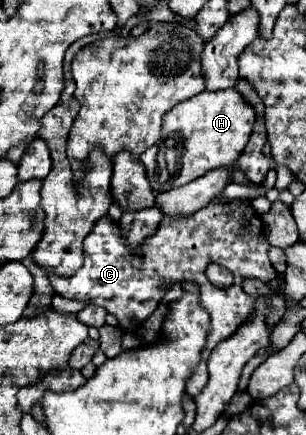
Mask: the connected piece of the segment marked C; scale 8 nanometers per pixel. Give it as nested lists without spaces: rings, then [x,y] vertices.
[[[213,199],[197,213],[185,217],[163,217],[157,231],[149,235],[137,249],[131,249],[123,241],[119,223],[109,215],[103,215],[93,223],[89,235],[83,239],[83,267],[69,277],[51,271],[49,281],[55,293],[65,299],[89,301],[107,309],[117,317],[119,327],[123,327],[125,331],[135,329],[155,311],[157,303],[163,297],[163,293],[157,289],[161,281],[173,283],[187,279],[199,283],[201,307],[205,307],[213,317],[213,333],[209,333],[209,341],[205,353],[201,355],[197,373],[193,373],[193,377],[187,381],[187,395],[197,397],[209,379],[207,359],[213,347],[237,331],[237,325],[241,325],[241,321],[249,317],[249,305],[253,305],[253,297],[241,289],[241,283],[233,283],[231,287],[215,287],[205,275],[207,263],[217,263],[229,269],[233,273],[233,279],[265,279],[265,275],[277,277],[277,271],[271,267],[271,261],[267,257],[267,249],[269,243],[265,239],[261,215],[251,205],[241,205],[239,201],[221,203]]]

